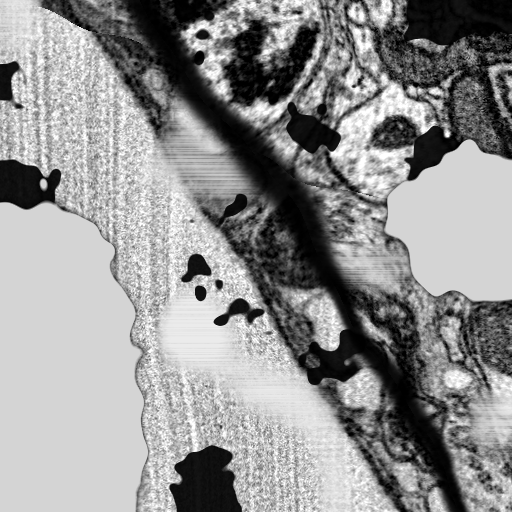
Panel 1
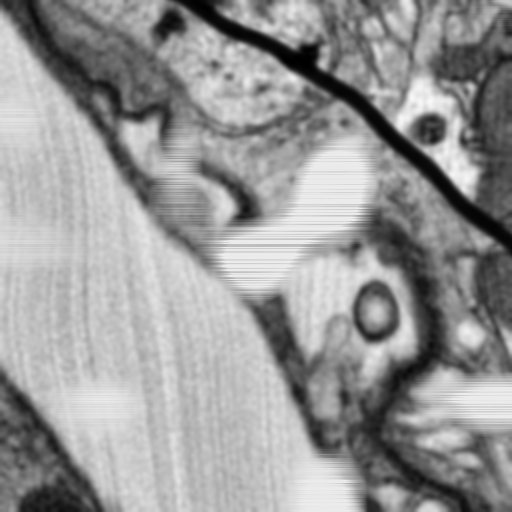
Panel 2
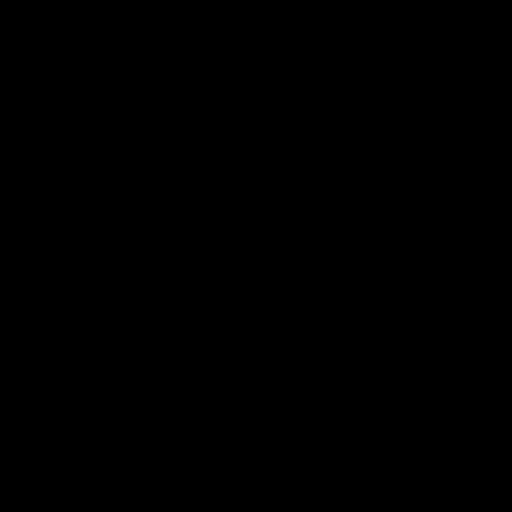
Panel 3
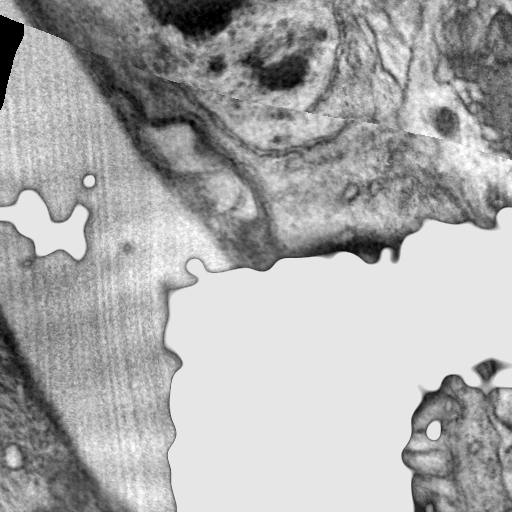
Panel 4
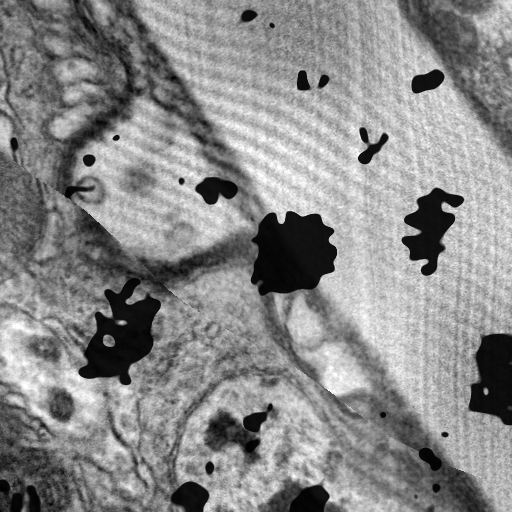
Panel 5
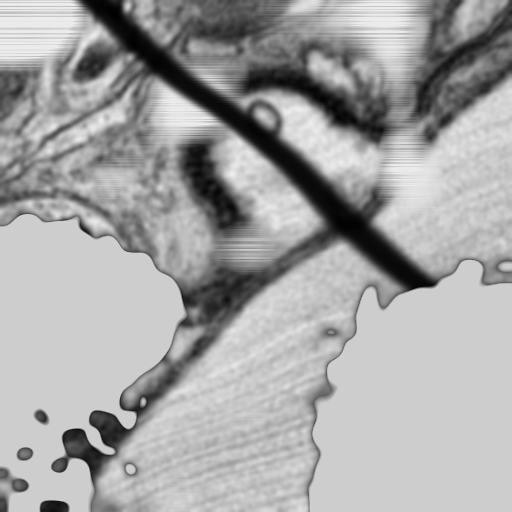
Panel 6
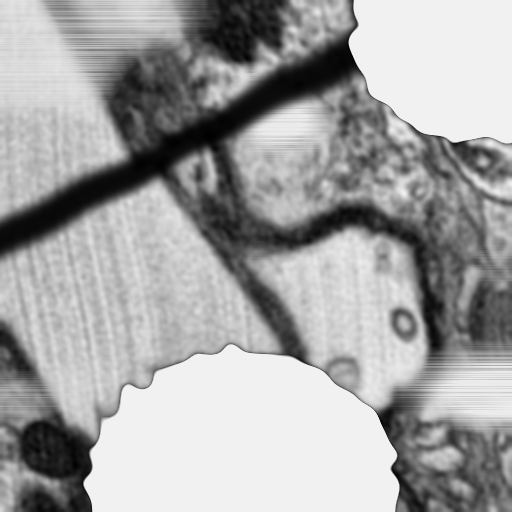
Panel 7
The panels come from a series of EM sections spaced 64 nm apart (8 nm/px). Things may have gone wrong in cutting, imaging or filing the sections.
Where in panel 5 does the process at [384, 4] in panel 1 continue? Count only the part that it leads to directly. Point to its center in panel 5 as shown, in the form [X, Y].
[100, 486]

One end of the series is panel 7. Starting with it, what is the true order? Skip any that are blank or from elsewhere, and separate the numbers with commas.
7, 6, 5, 4, 2, 1

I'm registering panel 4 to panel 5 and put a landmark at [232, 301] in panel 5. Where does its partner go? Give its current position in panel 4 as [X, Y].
[306, 204]

